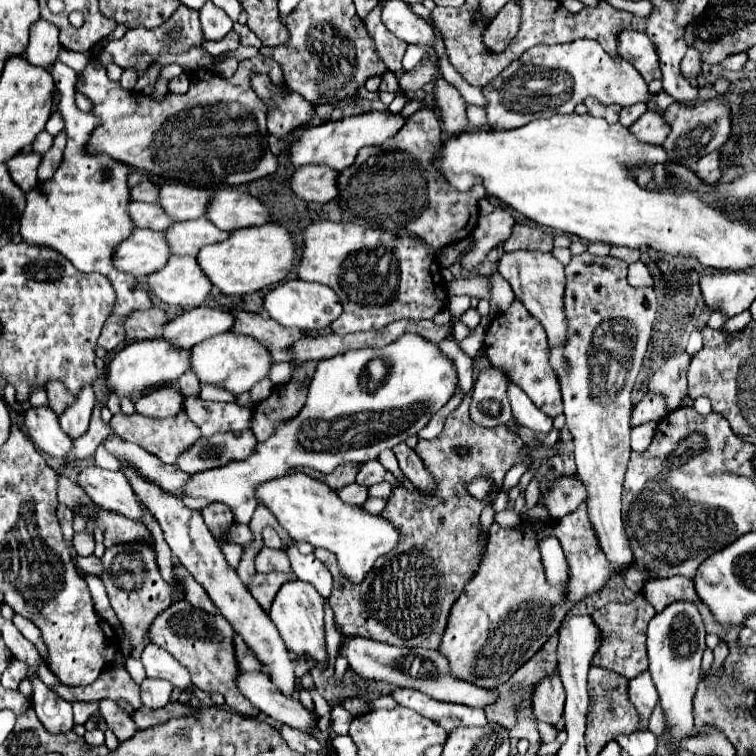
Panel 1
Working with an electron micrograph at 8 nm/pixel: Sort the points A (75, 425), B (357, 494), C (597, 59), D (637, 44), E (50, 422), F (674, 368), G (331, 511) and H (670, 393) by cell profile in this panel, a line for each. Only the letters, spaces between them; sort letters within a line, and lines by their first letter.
A
B
C
D
E
F H
G

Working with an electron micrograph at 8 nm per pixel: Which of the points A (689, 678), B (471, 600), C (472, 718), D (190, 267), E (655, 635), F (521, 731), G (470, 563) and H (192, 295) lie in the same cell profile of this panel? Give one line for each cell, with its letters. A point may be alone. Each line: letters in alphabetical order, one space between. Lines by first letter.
A E
B
C
D H
F
G

